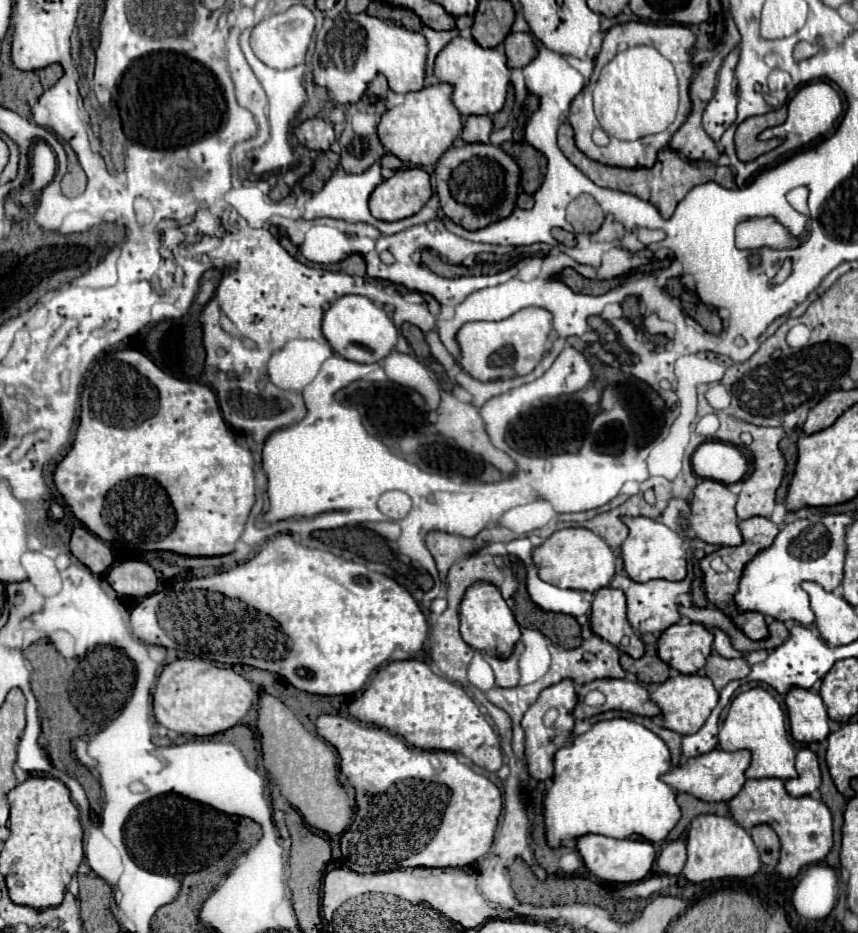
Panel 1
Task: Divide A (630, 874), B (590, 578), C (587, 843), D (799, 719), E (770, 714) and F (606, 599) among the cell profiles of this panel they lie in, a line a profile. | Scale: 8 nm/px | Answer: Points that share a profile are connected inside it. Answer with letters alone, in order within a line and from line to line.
A C
B
D
E
F

